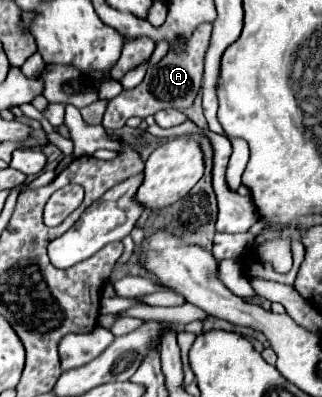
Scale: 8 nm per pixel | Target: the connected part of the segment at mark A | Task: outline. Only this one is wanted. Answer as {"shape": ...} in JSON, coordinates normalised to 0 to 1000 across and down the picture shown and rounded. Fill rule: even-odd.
{"shape":[[[621,60],[596,81],[596,91],[578,96],[565,126],[547,126],[547,116],[534,126],[522,126],[522,136],[484,166],[460,171],[435,217],[422,217],[410,227],[385,227],[379,237],[366,237],[354,252],[335,257],[317,317],[329,327],[366,327],[410,292],[453,297],[453,292],[484,287],[491,277],[516,277],[516,272],[547,272],[547,277],[590,272],[627,217],[627,176],[634,176],[627,156],[634,156],[640,116],[652,111],[652,86],[658,86],[658,60]]]}

